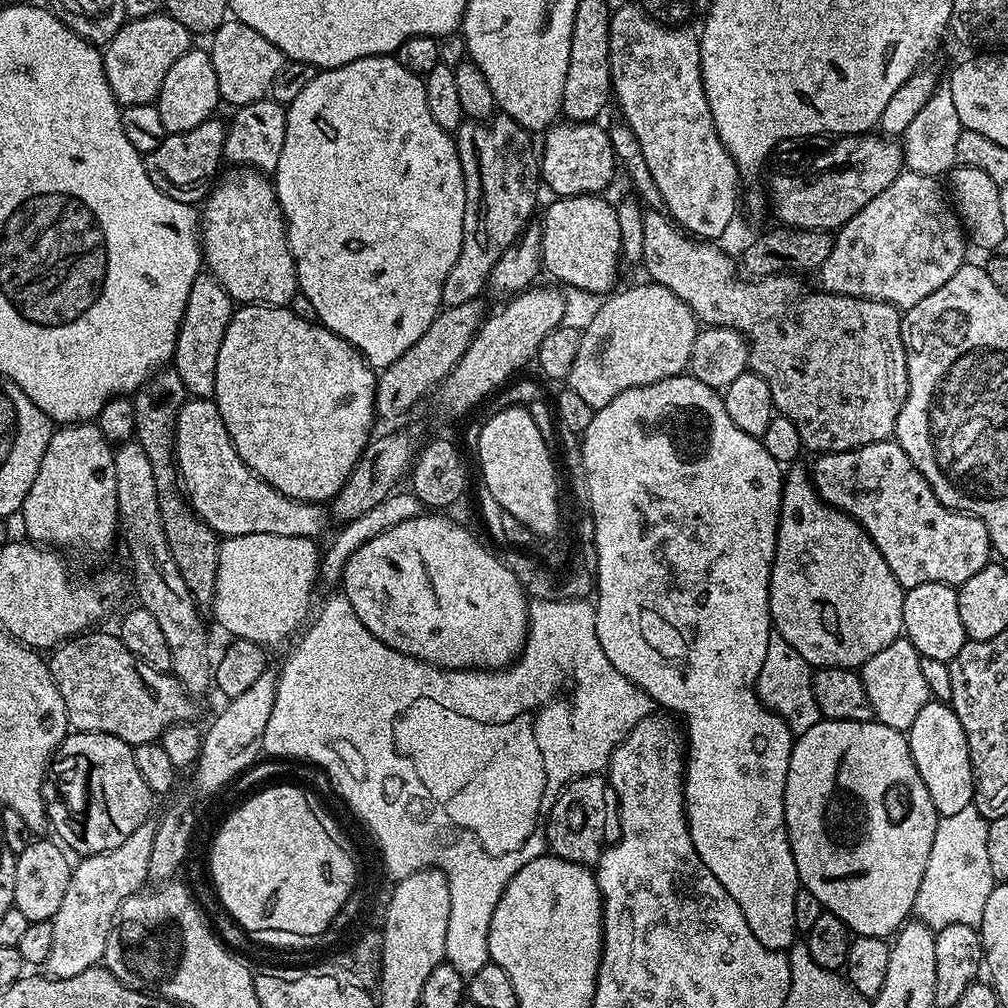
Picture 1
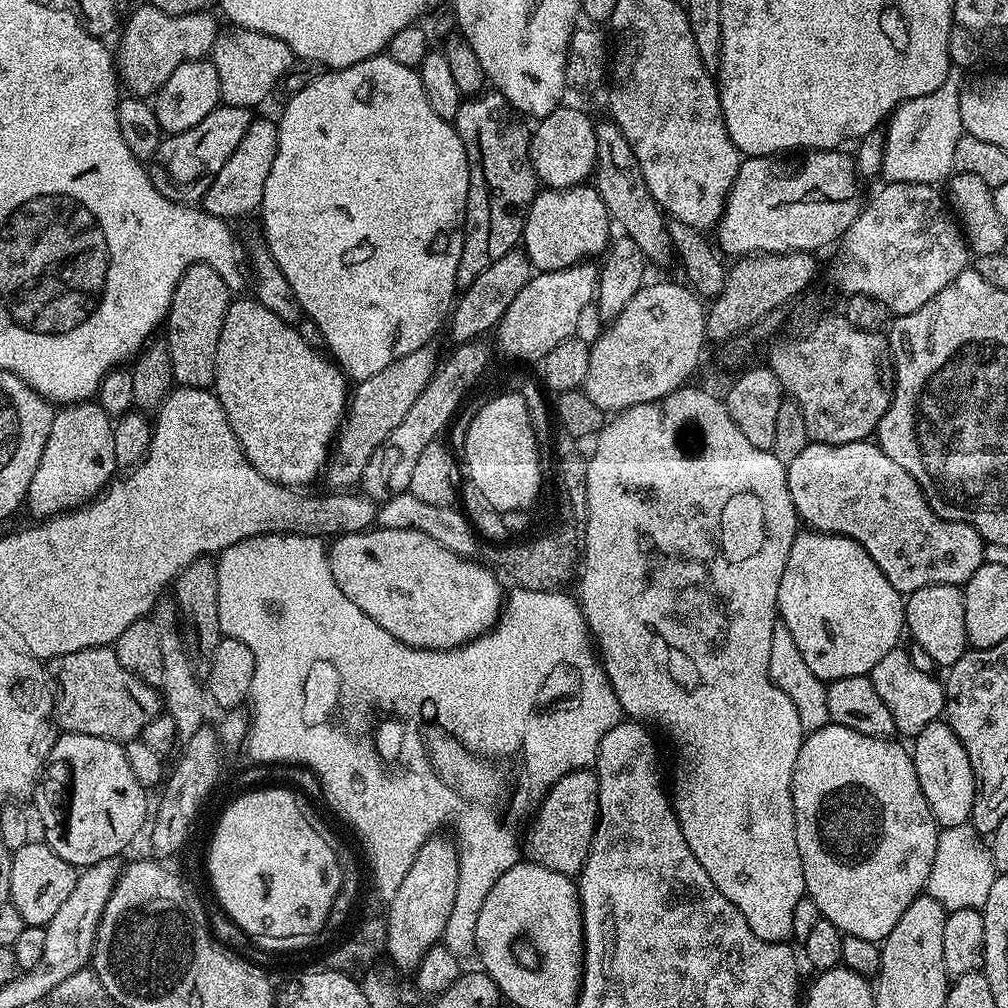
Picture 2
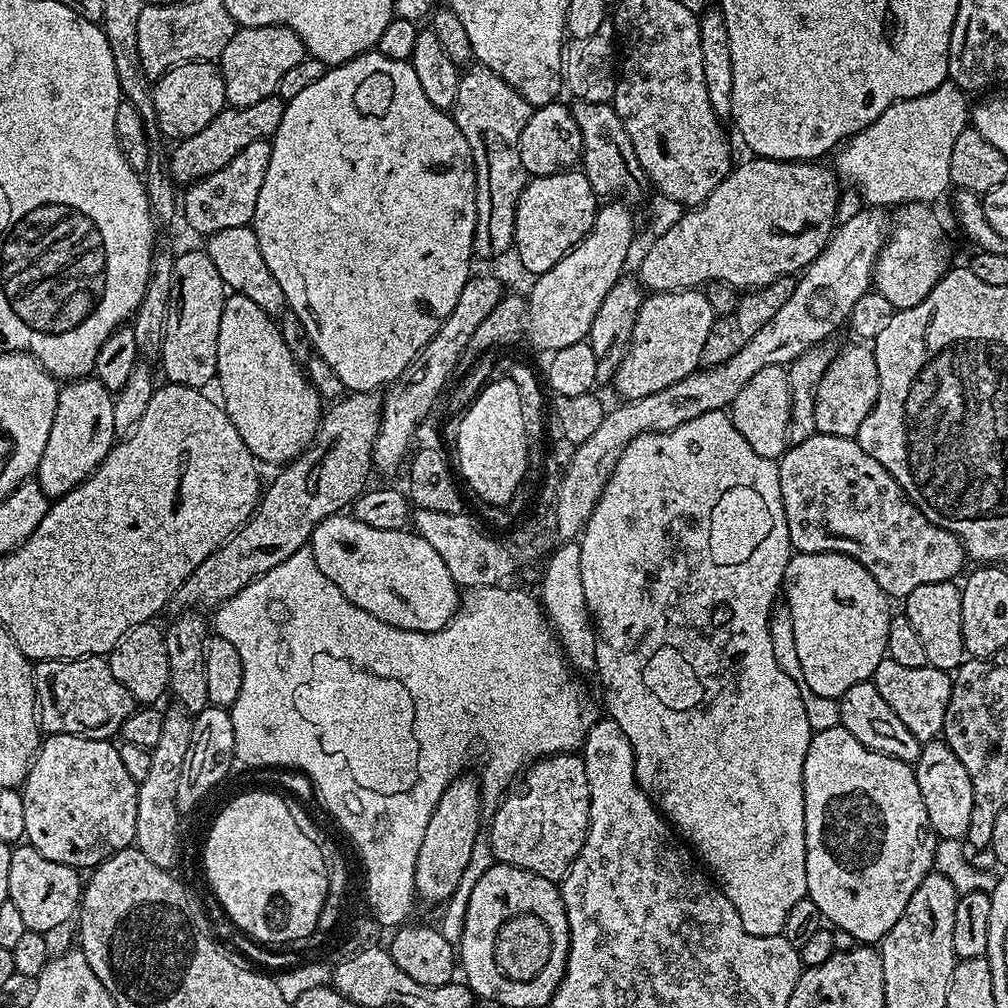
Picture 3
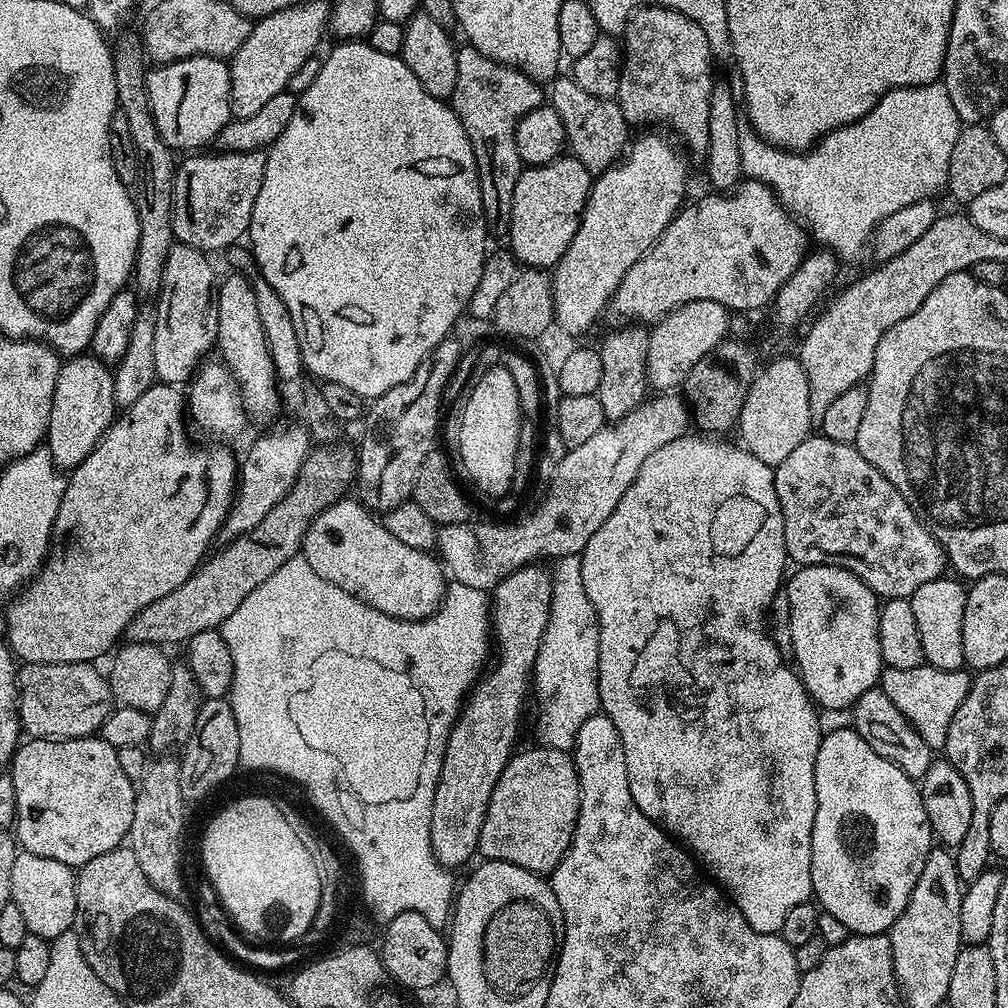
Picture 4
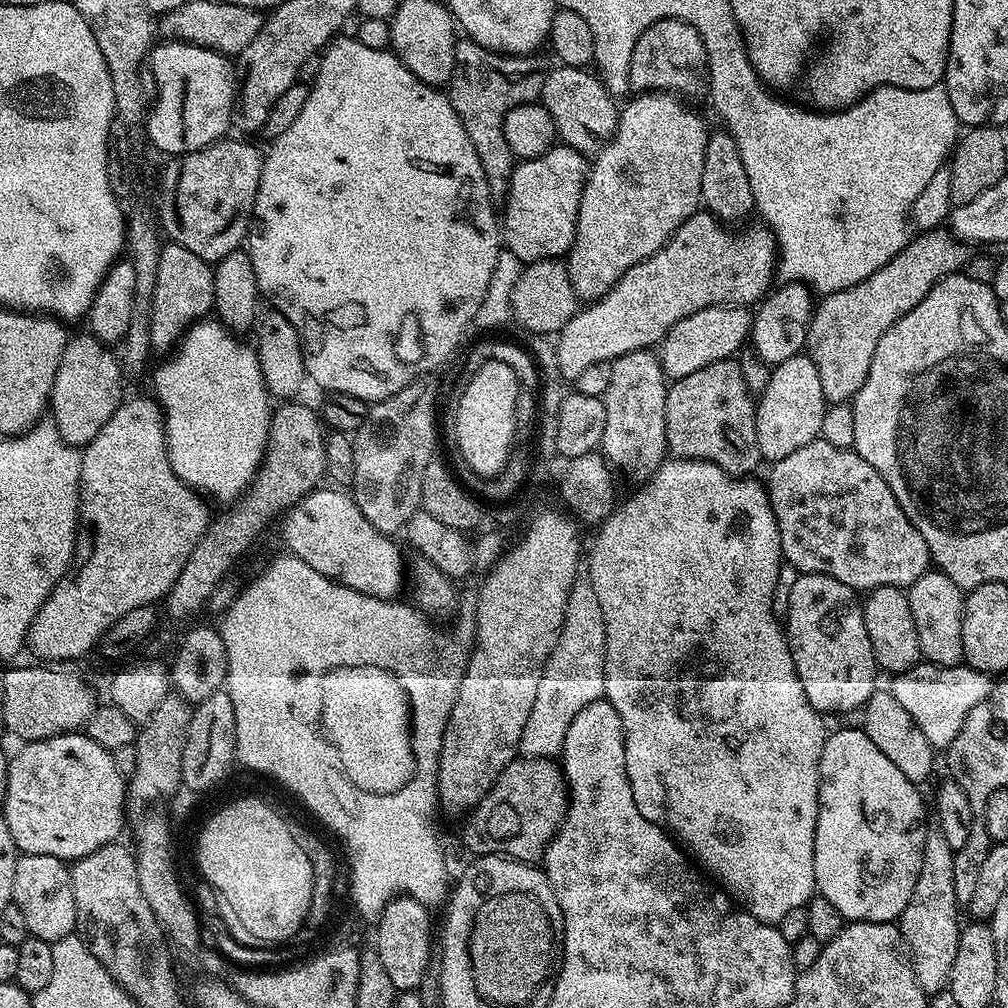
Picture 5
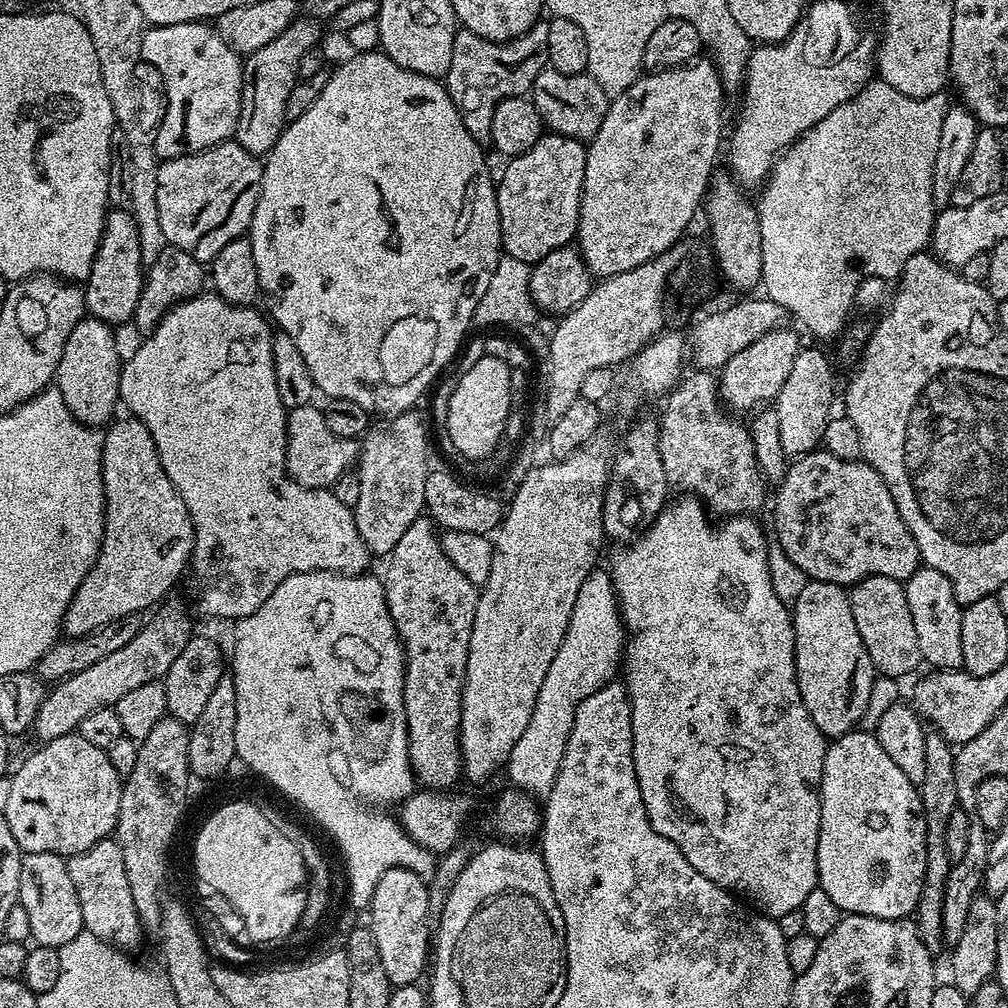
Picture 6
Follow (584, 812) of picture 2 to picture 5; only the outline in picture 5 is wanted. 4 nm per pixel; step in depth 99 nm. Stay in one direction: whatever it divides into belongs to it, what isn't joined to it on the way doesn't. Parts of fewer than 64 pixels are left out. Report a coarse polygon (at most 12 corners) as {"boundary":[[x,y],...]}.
{"boundary":[[514,759],[467,813],[476,858],[536,864],[569,799],[555,759]]}

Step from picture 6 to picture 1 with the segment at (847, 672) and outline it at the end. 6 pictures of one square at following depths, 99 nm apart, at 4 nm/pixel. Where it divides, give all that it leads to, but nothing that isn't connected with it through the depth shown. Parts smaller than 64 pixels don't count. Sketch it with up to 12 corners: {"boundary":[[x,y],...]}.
{"boundary":[[787,469],[772,627],[813,669],[901,639],[904,589]]}

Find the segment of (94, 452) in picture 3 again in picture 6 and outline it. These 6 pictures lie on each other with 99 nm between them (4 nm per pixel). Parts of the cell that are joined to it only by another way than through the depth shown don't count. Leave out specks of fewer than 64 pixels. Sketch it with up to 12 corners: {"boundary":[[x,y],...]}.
{"boundary":[[113,325],[70,330],[54,386],[89,428],[121,403]]}

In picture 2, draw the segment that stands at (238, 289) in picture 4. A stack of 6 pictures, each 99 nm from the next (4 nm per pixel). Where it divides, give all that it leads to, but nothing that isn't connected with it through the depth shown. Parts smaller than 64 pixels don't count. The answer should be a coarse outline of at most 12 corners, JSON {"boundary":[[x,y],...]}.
{"boundary":[[255,298],[222,322],[214,391],[246,458],[323,473],[350,384]]}

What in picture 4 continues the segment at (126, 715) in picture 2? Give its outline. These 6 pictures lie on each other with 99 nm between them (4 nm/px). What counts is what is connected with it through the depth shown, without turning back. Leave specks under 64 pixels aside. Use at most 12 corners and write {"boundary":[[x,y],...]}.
{"boundary":[[24,664],[21,729],[38,740],[99,733],[114,707],[86,664]]}

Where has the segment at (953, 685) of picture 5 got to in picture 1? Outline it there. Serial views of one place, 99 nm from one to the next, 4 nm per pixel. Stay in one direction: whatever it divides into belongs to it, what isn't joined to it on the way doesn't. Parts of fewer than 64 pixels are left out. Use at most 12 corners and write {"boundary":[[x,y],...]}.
{"boundary":[[890,642],[859,669],[873,717],[907,733],[930,699],[919,650]]}

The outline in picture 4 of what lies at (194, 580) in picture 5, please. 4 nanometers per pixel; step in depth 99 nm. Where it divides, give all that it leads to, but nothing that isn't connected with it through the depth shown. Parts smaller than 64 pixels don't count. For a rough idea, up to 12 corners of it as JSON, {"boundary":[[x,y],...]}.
{"boundary":[[300,422],[258,437],[239,461],[219,539],[254,530],[286,498],[309,451]]}

